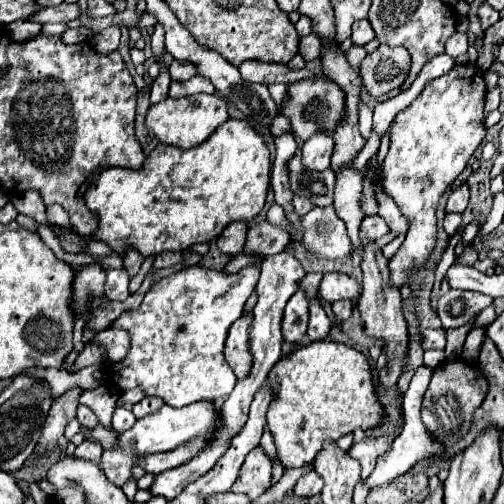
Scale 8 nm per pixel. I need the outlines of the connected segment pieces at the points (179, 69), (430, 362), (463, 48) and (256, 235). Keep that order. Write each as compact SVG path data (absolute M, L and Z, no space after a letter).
M180 60L172 62L172 66L170 66L170 78L172 80L190 80L192 76L196 76L196 68L192 68L192 64L180 62Z
M426 350L423 356L423 364L431 368L436 368L436 366L439 366L445 361L445 358L444 350Z
M456 32L445 43L445 52L452 56L457 57L467 53L469 41L467 33Z
M264 220L264 222L260 222L248 230L244 254L252 254L252 252L258 252L262 256L278 254L278 252L286 250L288 242L290 242L290 236L284 228L272 226Z

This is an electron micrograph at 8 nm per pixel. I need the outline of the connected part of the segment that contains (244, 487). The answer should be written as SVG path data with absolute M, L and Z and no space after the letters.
M258 446L246 456L246 462L240 468L238 478L232 484L232 492L246 494L250 500L254 500L270 486L270 478L272 478L272 460Z

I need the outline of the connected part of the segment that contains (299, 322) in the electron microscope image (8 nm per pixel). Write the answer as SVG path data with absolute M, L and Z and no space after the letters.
M298 290L298 292L288 300L286 312L284 312L284 320L282 320L284 342L288 342L288 344L306 342L308 308L310 308L310 298L306 296L304 290Z

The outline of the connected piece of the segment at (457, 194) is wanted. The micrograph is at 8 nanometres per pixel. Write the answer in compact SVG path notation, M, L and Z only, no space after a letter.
M462 184L460 188L456 188L450 198L448 198L448 204L446 204L446 212L464 212L466 206L468 206L468 198L470 198L470 188L468 184Z

